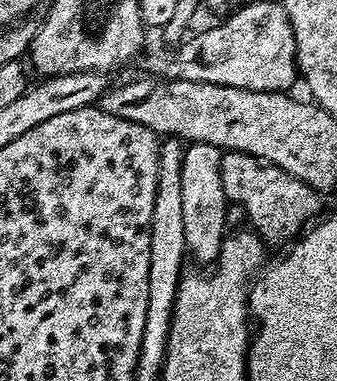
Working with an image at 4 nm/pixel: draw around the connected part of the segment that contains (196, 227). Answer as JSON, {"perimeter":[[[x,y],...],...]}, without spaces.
{"perimeter":[[[190,143],[185,146],[183,167],[180,171],[181,206],[184,217],[186,252],[200,264],[217,262],[222,251],[222,241],[228,236],[224,183],[220,183],[220,163],[223,150],[214,145]]]}

